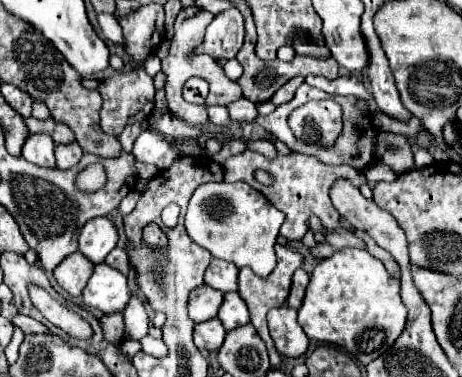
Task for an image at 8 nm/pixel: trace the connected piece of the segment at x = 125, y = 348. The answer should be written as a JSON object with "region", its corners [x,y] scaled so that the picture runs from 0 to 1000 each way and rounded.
{"region":[[[271,899],[258,926],[262,926],[262,936],[266,936],[275,952],[288,952],[288,947],[305,931],[305,910],[301,910],[301,905],[288,905],[288,899]]]}

